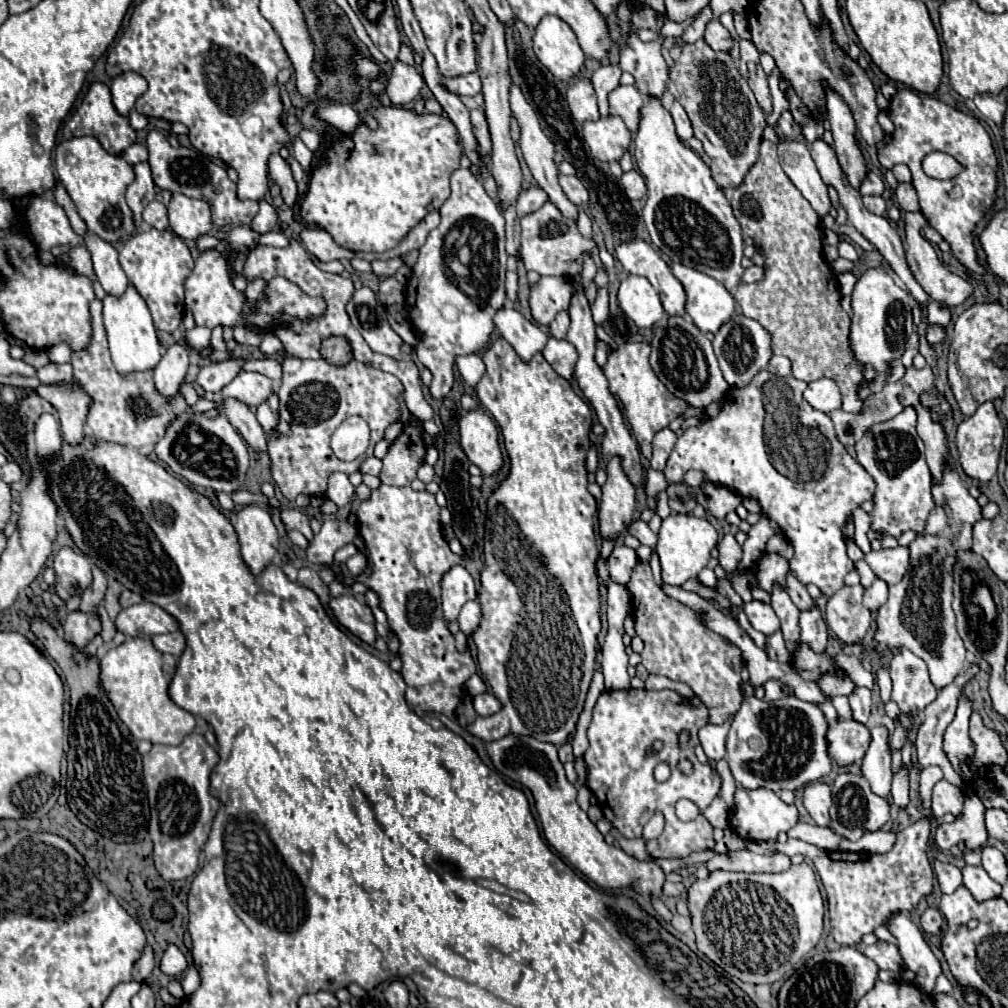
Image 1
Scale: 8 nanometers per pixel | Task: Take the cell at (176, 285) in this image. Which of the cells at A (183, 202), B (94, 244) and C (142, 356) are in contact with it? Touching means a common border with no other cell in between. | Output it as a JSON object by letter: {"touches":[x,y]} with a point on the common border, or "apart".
{"A":{"touches":[179,235]},"B":{"touches":[122,267]},"C":{"touches":[146,305]}}

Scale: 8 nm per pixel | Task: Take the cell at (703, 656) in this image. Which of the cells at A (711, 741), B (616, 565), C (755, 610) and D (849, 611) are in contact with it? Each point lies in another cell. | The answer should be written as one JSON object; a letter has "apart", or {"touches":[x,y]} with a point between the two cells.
{"A":{"touches":[717,723]},"B":{"touches":[632,572]},"C":"apart","D":"apart"}

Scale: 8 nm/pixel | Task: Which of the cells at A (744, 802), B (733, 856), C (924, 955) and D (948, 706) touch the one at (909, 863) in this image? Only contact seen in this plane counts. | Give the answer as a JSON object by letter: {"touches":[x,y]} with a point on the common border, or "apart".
{"A":{"touches":[760,841]},"B":{"touches":[767,853]},"C":{"touches":[895,913]},"D":{"touches":[952,783]}}

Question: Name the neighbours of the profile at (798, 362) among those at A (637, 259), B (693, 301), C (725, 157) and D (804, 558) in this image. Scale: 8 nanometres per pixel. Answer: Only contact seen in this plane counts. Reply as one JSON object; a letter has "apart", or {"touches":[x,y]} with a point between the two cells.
{"A":"apart","B":{"touches":[735,302]},"C":{"touches":[752,166]},"D":{"touches":[799,379]}}

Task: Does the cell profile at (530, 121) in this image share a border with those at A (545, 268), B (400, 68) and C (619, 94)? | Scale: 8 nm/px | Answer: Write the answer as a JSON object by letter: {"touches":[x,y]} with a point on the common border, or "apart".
{"A":{"touches":[561,211]},"B":"apart","C":"apart"}

